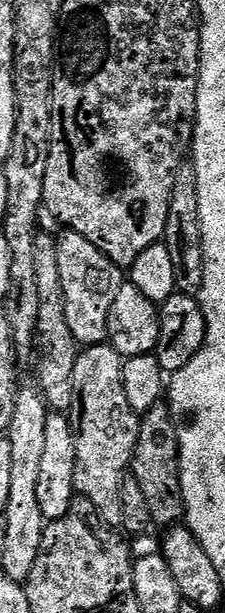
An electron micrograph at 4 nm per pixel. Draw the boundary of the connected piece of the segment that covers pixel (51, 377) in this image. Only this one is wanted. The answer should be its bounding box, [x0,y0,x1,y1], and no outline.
[35,232,80,414]

